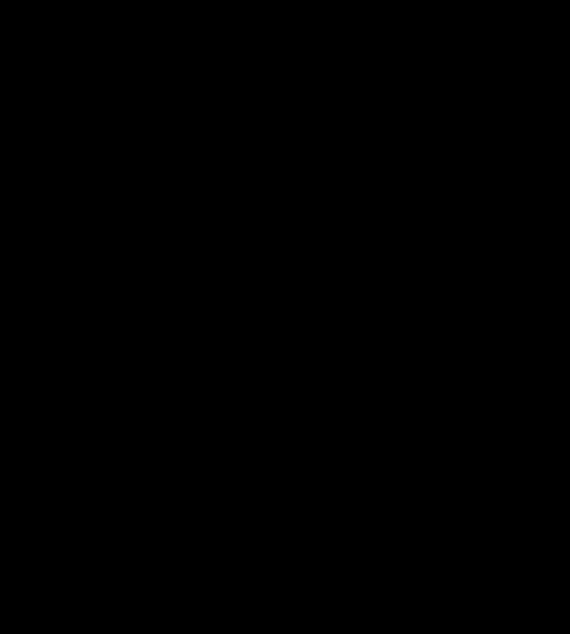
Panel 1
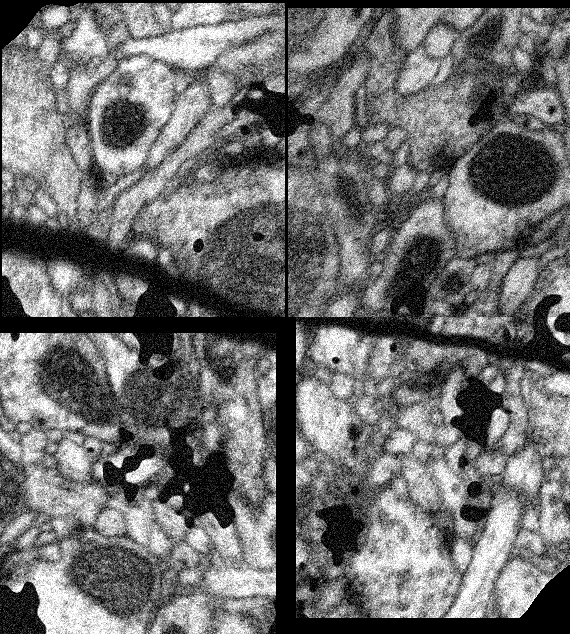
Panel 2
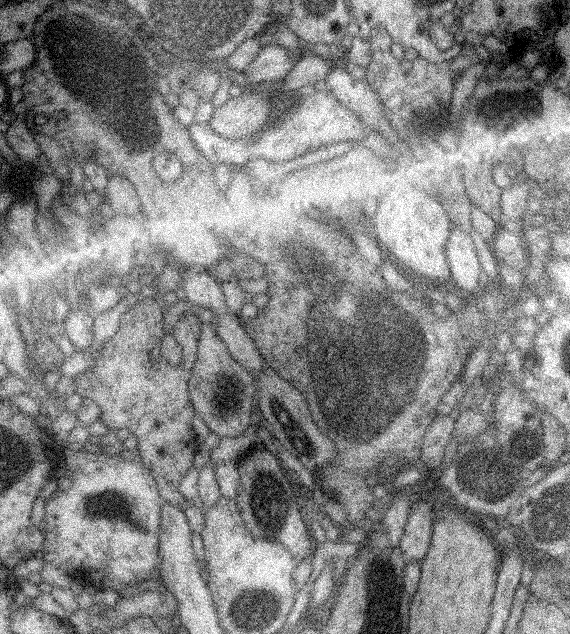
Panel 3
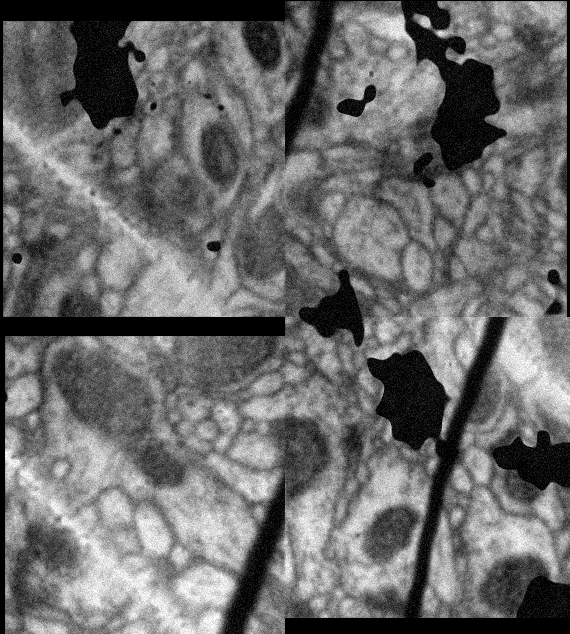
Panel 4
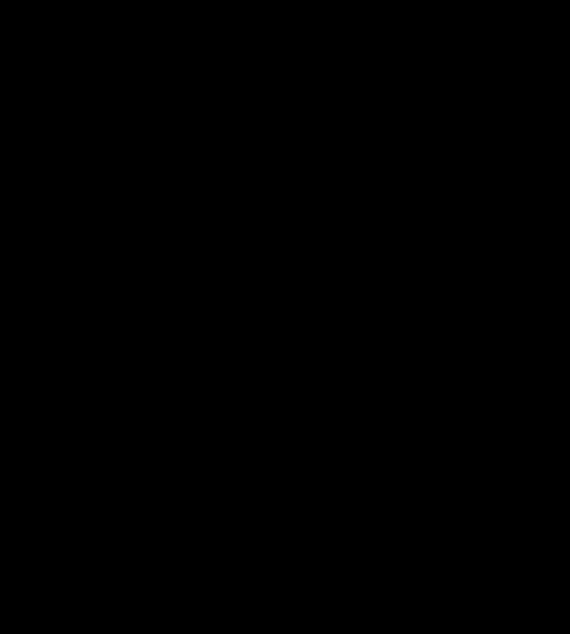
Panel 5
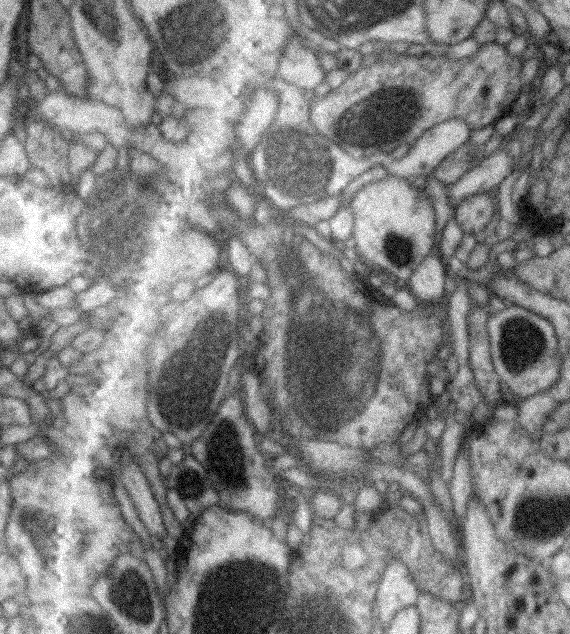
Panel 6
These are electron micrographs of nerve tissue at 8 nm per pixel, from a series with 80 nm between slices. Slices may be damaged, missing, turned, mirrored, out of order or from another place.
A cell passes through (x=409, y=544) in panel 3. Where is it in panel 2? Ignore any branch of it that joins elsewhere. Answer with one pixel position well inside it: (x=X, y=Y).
(x=418, y=70)

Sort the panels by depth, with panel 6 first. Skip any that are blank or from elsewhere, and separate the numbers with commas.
6, 2, 4, 3

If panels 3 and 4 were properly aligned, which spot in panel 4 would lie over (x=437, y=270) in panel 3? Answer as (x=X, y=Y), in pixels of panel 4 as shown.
(x=396, y=276)

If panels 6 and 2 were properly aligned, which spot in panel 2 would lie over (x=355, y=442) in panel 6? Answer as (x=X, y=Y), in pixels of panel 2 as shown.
(x=323, y=198)

